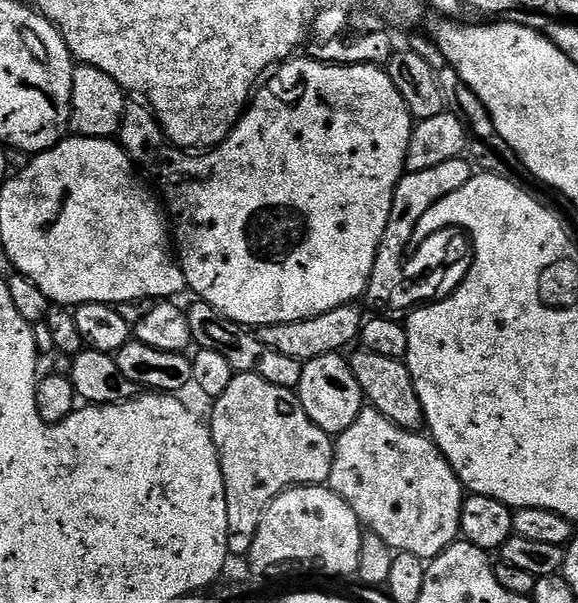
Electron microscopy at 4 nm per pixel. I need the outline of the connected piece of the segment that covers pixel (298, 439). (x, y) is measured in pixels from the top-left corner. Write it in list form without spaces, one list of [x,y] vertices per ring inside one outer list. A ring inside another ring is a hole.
[[[253,373],[235,374],[232,385],[224,389],[218,399],[213,400],[208,418],[210,436],[216,445],[220,457],[220,469],[224,477],[224,497],[228,501],[228,549],[230,555],[249,556],[256,529],[280,492],[289,491],[291,487],[316,487],[329,484],[334,460],[334,439],[308,413],[298,400],[297,390],[280,385],[272,385],[263,375]]]

